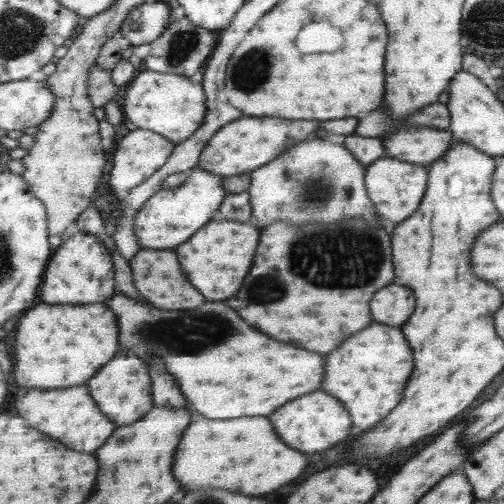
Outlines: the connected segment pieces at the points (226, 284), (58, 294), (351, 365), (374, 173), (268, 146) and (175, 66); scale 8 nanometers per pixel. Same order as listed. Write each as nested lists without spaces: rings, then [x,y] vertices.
[[[211,220],[197,230],[190,241],[177,249],[179,262],[183,262],[183,270],[191,278],[191,284],[203,298],[207,300],[223,300],[237,292],[243,276],[251,266],[251,258],[257,246],[258,232],[249,226],[250,223],[237,221]]]
[[[83,231],[69,236],[56,250],[47,266],[47,278],[43,282],[41,298],[46,304],[91,305],[107,303],[117,293],[114,279],[115,266],[107,244]]]
[[[371,324],[343,340],[325,356],[323,380],[318,389],[335,396],[349,412],[353,426],[365,430],[387,416],[393,406],[397,406],[399,392],[403,390],[411,368],[411,350],[399,328]]]
[[[384,155],[364,167],[367,196],[383,222],[398,224],[416,211],[426,189],[426,169],[424,165],[411,164]]]
[[[240,116],[237,120],[226,122],[201,149],[196,166],[215,176],[231,176],[249,173],[258,169],[272,158],[283,153],[292,144],[305,141],[305,136],[317,130],[315,120],[307,122],[287,122],[283,118],[257,118]]]
[[[189,17],[173,18],[168,29],[150,45],[150,51],[144,58],[144,64],[147,69],[155,72],[193,76],[197,68],[205,65],[213,50],[215,40],[217,40],[215,32],[195,26]]]

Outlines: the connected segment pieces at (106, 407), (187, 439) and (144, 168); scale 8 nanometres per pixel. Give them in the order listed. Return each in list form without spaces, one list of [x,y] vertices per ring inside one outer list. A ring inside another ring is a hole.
[[[123,346],[113,360],[103,365],[101,372],[89,382],[88,387],[103,414],[107,414],[115,424],[121,426],[142,420],[154,408],[152,381],[147,362]]]
[[[193,412],[193,422],[187,428],[187,434],[183,434],[178,452],[174,458],[175,478],[181,482],[185,490],[197,490],[201,486],[209,488],[221,488],[227,492],[239,492],[245,496],[259,496],[277,490],[281,484],[297,478],[303,468],[307,466],[307,458],[291,448],[287,448],[275,432],[271,430],[271,424],[267,424],[267,418],[233,418],[231,422],[213,422],[197,412]]]
[[[137,128],[129,131],[117,144],[113,153],[112,168],[109,170],[109,185],[115,194],[122,195],[136,186],[141,185],[150,176],[162,169],[169,160],[176,147],[175,142],[157,134],[152,130]]]

